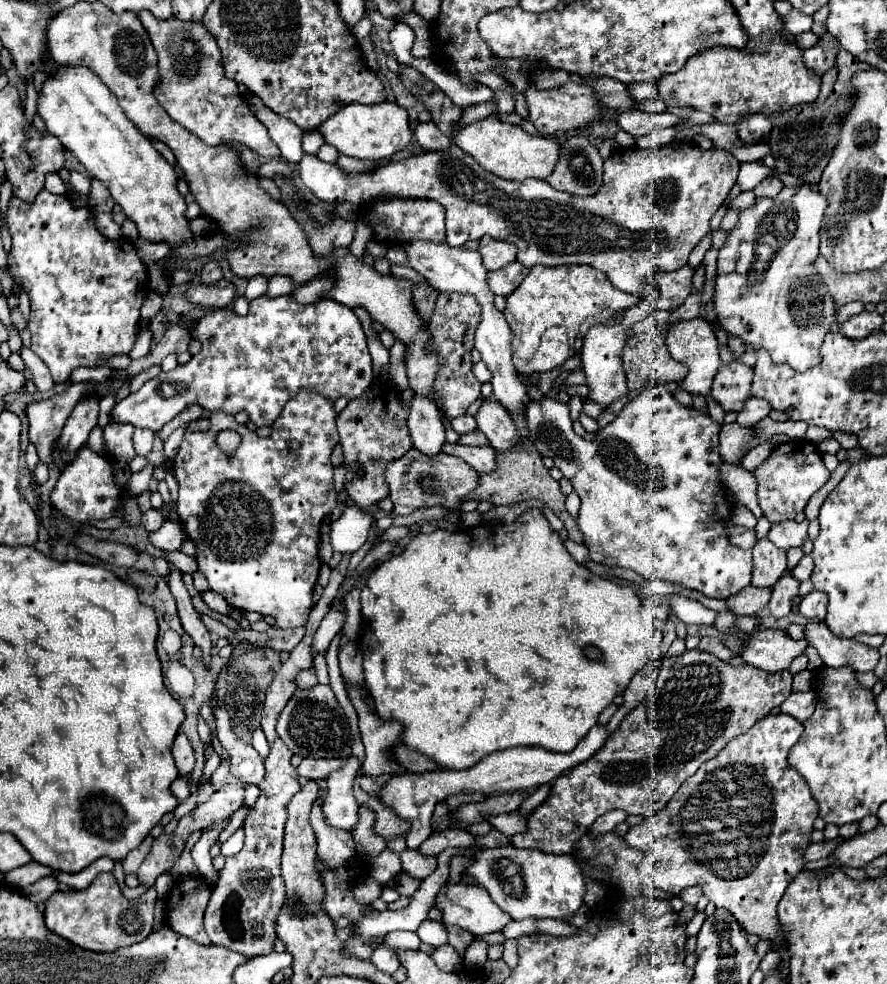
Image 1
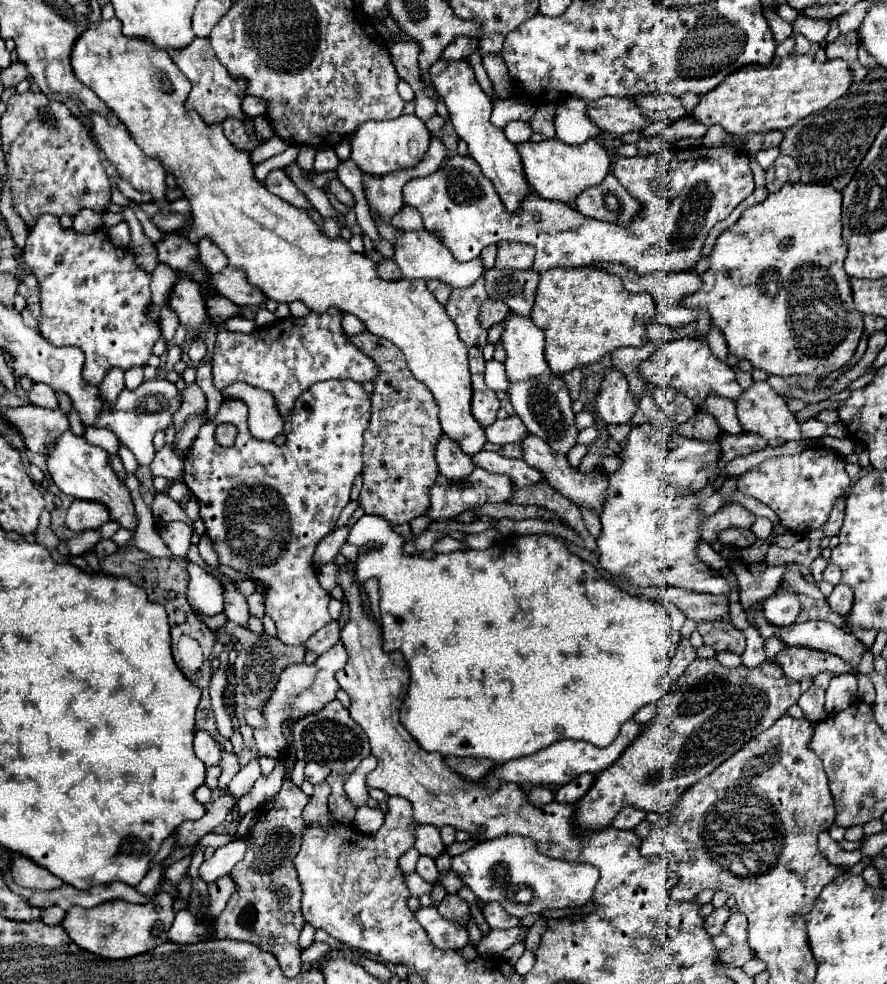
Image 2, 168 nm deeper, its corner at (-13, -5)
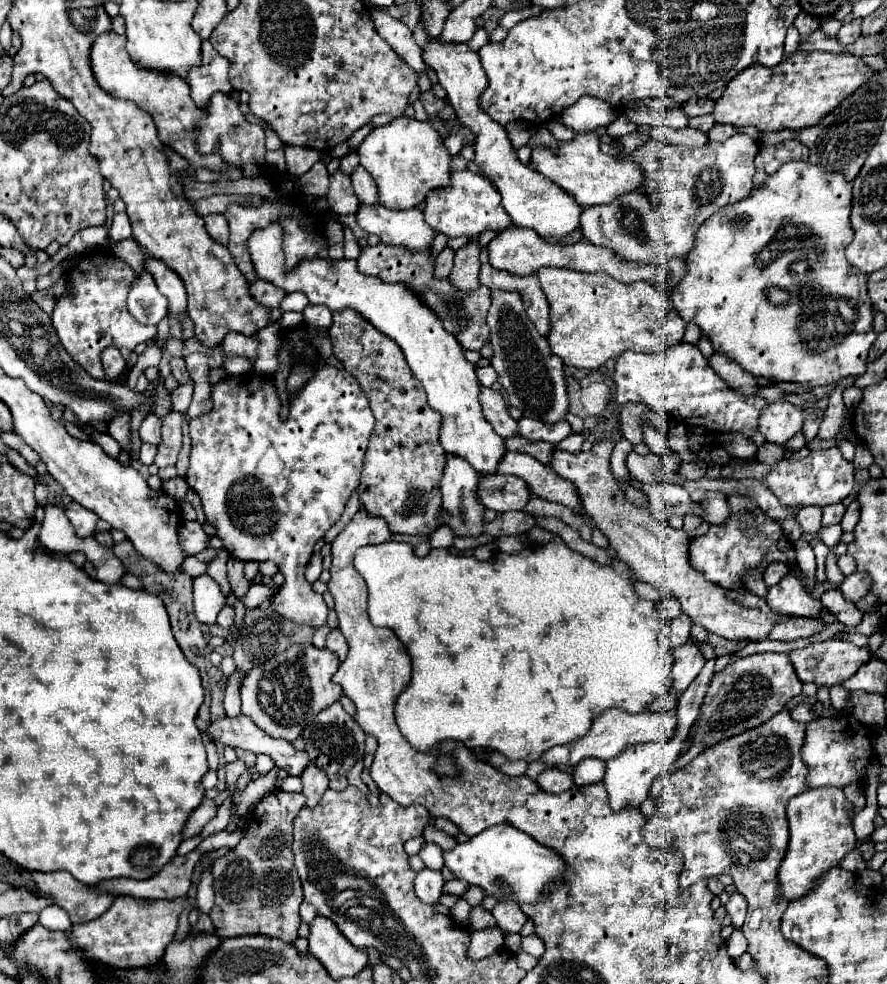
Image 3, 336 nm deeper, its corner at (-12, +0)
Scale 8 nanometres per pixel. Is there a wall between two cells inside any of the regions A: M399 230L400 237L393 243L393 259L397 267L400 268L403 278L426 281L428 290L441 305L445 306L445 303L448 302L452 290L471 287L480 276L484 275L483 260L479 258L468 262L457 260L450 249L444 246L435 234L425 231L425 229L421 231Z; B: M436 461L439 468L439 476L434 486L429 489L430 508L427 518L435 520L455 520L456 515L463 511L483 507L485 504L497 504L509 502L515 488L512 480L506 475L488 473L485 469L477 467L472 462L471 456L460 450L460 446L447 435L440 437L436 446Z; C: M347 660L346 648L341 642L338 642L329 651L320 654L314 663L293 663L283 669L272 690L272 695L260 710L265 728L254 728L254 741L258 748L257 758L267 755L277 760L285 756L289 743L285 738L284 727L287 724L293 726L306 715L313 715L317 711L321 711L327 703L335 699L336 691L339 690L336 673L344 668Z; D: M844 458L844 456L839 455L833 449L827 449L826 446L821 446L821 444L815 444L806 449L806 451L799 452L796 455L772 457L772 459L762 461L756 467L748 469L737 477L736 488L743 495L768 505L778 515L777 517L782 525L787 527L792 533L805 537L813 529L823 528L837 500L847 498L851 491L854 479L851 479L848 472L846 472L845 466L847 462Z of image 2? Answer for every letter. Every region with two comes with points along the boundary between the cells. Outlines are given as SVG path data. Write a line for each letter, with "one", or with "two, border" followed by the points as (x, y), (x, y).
A: two, border (426, 281), (430, 278), (435, 278), (446, 282), (454, 288)
B: two, border (476, 466), (460, 482), (449, 480), (443, 475), (439, 476)
C: one
D: one

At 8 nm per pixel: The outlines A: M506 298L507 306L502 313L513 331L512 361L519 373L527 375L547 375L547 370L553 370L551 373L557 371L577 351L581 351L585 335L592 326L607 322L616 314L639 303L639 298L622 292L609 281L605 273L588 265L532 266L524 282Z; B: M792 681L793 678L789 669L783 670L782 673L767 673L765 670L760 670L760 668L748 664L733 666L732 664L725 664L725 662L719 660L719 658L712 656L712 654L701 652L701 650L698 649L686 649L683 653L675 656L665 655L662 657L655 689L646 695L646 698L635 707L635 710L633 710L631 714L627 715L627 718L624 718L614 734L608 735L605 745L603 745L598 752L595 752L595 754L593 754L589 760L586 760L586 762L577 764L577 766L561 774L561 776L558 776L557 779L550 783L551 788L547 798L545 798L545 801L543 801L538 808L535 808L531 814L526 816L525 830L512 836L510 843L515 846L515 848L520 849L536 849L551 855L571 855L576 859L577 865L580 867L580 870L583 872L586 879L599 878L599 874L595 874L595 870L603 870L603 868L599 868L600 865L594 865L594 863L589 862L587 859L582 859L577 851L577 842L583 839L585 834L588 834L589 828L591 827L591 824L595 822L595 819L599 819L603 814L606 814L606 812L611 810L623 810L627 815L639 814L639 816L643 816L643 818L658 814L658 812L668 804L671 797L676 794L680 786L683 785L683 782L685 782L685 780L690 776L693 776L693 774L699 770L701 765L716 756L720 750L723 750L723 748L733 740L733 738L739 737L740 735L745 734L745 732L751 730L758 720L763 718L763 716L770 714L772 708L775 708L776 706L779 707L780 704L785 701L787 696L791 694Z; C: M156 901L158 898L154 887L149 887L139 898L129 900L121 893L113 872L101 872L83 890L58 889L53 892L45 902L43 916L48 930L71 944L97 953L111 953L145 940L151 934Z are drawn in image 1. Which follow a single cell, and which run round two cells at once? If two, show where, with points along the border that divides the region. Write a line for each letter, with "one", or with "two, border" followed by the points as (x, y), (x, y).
A: one
B: one
C: one

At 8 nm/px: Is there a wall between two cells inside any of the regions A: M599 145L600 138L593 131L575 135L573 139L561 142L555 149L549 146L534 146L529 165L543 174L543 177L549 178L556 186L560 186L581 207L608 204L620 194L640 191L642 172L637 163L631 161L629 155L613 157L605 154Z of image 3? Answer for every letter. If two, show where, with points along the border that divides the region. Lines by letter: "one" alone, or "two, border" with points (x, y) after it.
A: one

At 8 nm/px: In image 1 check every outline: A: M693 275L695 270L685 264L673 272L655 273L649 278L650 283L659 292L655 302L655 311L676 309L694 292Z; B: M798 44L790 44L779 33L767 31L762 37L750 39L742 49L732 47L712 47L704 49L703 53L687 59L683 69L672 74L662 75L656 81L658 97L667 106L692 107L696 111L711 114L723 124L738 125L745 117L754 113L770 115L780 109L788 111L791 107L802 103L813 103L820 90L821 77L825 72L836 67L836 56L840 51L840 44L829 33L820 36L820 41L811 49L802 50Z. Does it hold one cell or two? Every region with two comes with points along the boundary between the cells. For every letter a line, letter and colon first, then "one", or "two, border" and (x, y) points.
A: one
B: two, border (803, 52), (803, 63), (820, 77)

